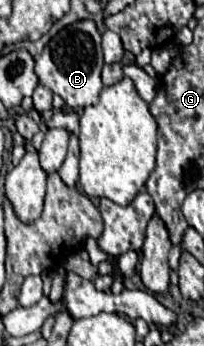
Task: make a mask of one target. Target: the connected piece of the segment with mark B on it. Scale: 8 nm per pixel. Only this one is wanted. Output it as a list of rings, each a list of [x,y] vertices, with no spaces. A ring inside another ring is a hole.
[[[91,20],[73,22],[55,34],[49,44],[43,48],[41,56],[35,62],[35,74],[39,82],[47,86],[51,92],[59,94],[67,106],[85,108],[89,104],[99,102],[101,84],[101,68],[103,68],[103,52],[101,52],[101,34]]]

